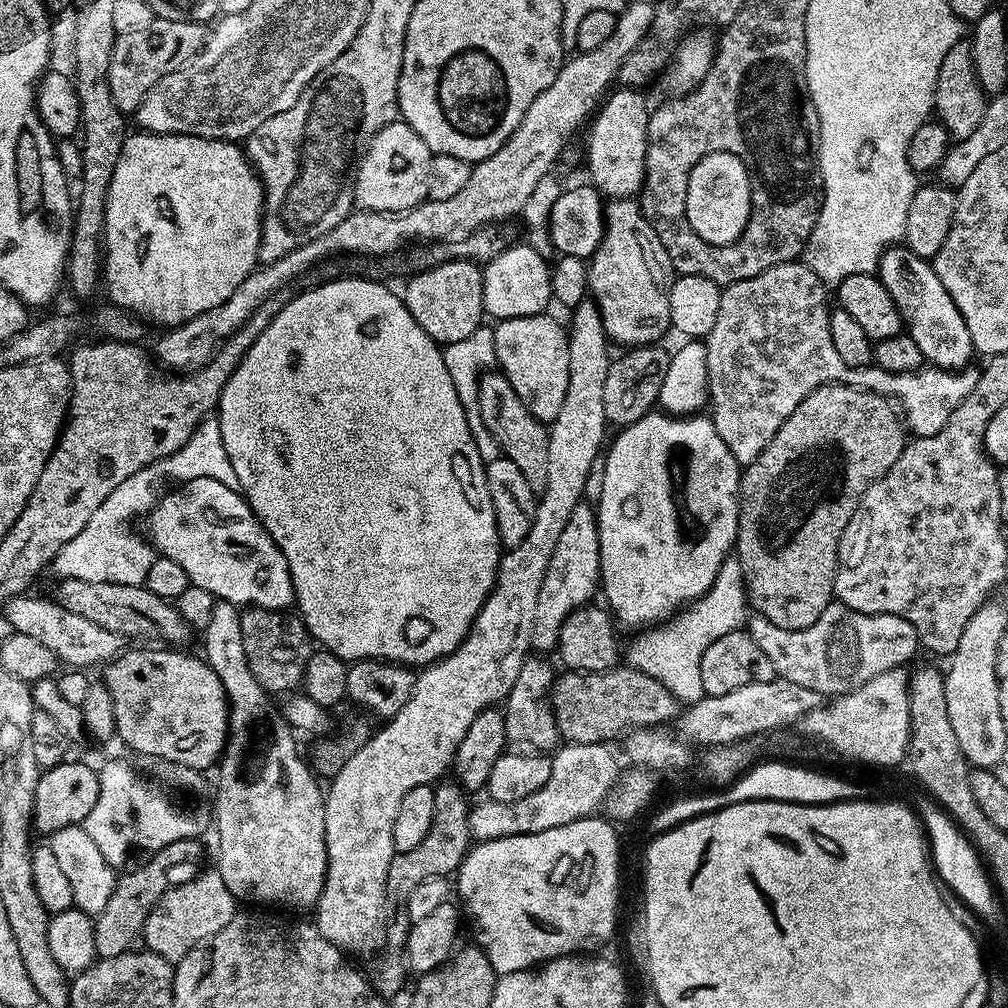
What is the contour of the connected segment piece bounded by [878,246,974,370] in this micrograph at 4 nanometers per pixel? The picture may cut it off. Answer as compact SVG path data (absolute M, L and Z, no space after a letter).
M889 246L883 249L878 275L890 298L894 298L898 306L907 335L912 336L914 342L918 342L918 347L929 365L959 370L973 363L974 349L970 330L966 330L966 322L958 306L954 306L954 298L946 294L942 278L938 278L935 267L929 261L923 260L906 246Z

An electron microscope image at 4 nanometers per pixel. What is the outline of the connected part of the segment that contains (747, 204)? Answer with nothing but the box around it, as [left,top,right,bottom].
[684,152,752,245]

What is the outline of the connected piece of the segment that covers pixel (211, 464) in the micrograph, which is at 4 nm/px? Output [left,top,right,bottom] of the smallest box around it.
[50,418,240,586]

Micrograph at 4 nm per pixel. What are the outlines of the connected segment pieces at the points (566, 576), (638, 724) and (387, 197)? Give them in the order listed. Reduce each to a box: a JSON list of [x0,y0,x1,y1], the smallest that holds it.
[[530,502,600,654],[550,666,678,744],[351,118,434,212]]

